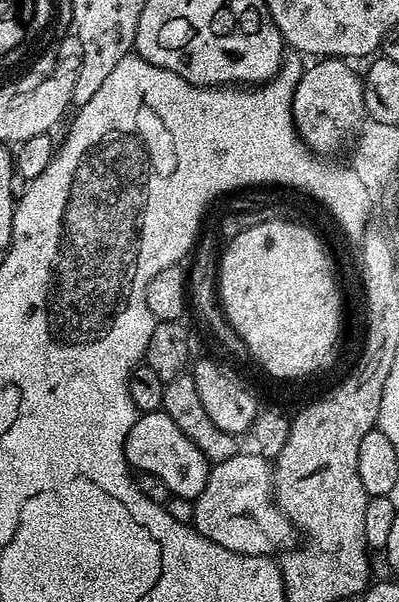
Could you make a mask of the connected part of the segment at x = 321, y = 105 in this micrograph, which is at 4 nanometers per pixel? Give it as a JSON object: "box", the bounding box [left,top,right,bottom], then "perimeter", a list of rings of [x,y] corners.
{"box":[292,58,365,158],"perimeter":[[[320,58],[309,63],[300,76],[298,86],[294,90],[292,103],[292,117],[296,123],[296,132],[300,139],[312,149],[313,152],[324,158],[332,158],[336,151],[357,135],[358,129],[365,123],[364,111],[364,81],[359,71],[351,68],[349,61],[344,58]]]}

